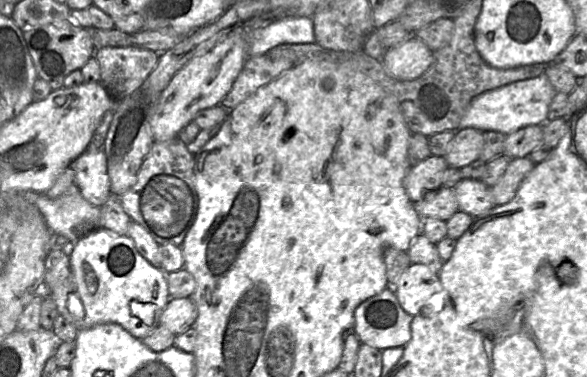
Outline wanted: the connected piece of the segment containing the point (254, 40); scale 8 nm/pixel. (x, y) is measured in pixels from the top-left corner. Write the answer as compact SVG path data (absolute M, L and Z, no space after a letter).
M283 17L267 25L249 30L248 55L263 55L272 48L284 44L314 42L312 17Z

